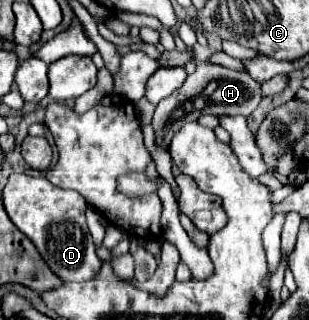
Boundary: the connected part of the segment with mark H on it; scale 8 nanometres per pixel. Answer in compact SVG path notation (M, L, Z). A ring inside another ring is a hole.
M198 61L198 69L196 73L188 75L184 85L180 89L176 89L170 97L166 97L164 101L160 101L156 105L156 113L152 119L152 129L156 135L156 145L162 149L168 149L174 133L180 131L182 125L186 125L188 121L196 121L200 115L244 115L248 117L260 103L262 93L260 93L260 85L248 75L248 73L238 73L220 65L212 65L212 63L204 63Z

